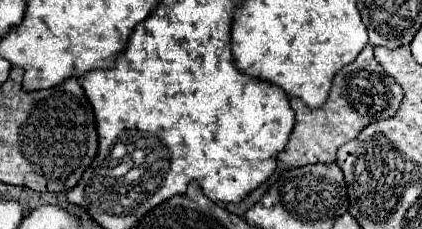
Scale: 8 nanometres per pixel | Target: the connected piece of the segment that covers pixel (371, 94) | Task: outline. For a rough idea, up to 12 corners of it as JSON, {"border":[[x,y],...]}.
{"border":[[365,46],[325,106],[291,98],[289,168],[337,160],[363,126],[393,118],[403,88]]}

